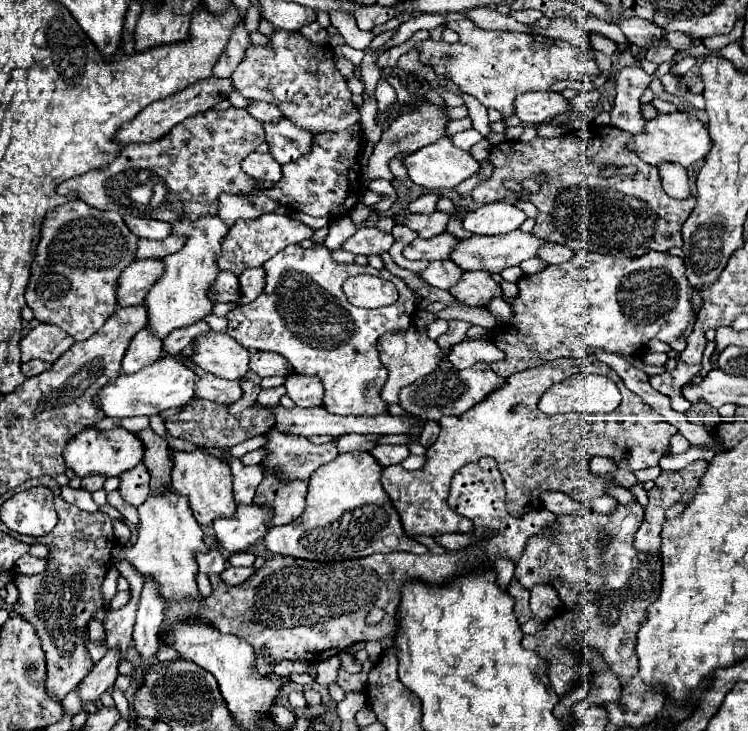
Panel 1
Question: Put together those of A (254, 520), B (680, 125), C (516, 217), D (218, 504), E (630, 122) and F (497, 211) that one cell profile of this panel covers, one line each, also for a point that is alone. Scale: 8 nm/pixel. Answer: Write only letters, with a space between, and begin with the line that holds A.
A
B
C F
D
E

